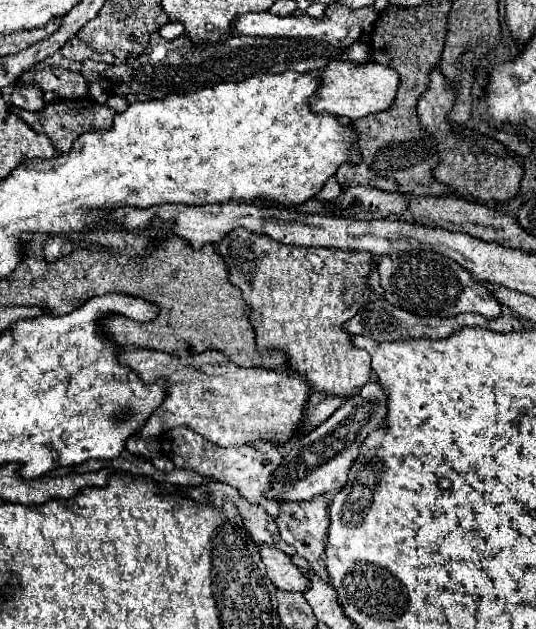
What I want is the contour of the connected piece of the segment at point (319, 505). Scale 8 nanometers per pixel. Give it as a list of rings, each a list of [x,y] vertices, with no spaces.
[[[325,496],[309,502],[281,502],[281,516],[277,516],[281,538],[291,544],[301,558],[315,562],[325,550],[325,534],[329,526]]]

